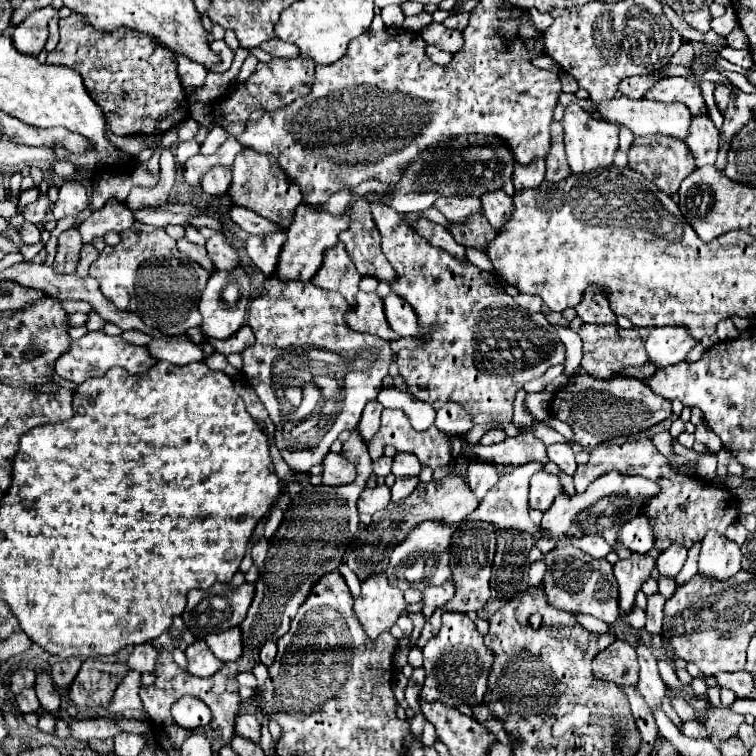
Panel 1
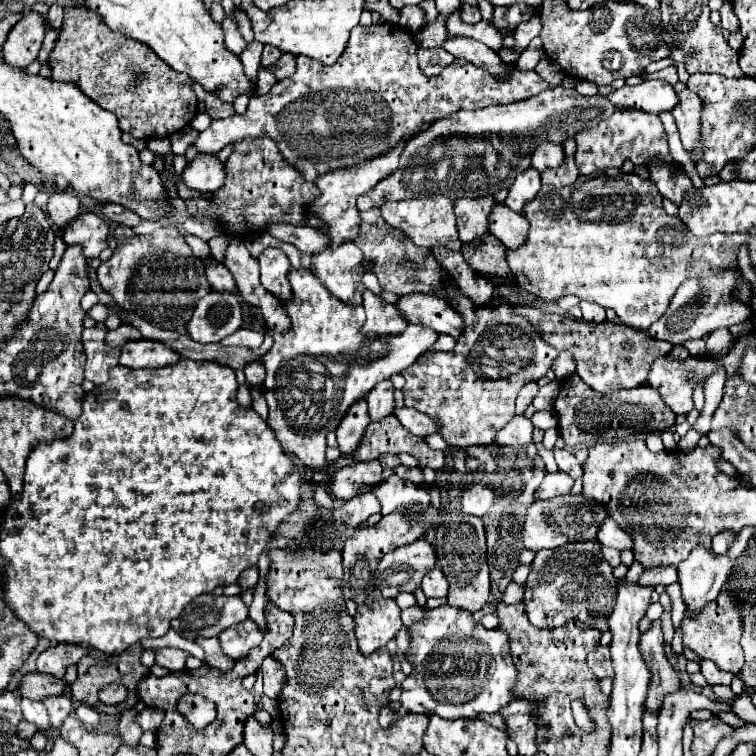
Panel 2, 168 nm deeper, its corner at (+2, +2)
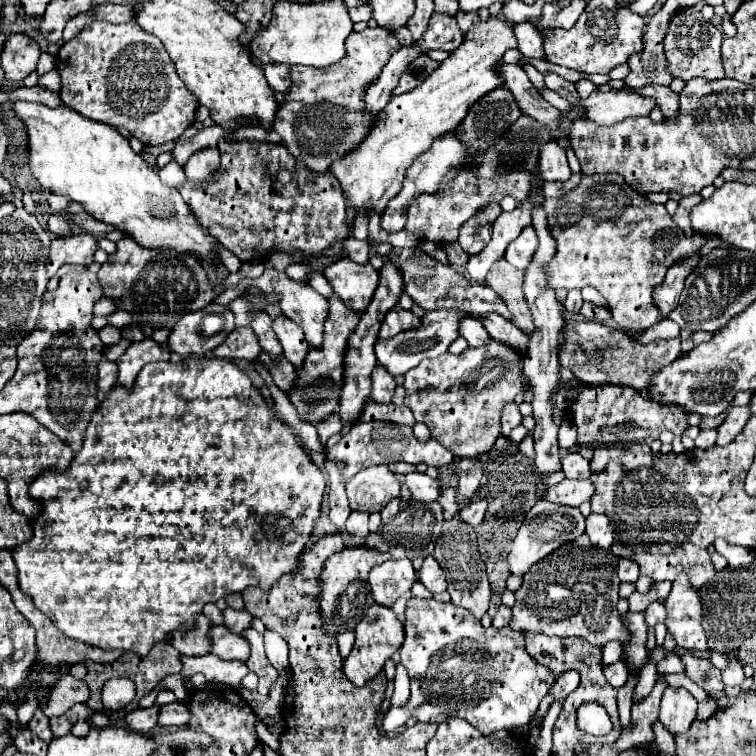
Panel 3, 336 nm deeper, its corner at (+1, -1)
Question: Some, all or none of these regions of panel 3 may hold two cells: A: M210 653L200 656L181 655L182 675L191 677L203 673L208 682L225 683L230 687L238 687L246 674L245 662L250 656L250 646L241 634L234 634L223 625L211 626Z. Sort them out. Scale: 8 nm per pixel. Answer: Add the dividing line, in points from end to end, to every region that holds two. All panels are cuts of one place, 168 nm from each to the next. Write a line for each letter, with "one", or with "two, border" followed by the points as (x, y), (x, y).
A: two, border (211, 652), (224, 660), (241, 660), (244, 662)

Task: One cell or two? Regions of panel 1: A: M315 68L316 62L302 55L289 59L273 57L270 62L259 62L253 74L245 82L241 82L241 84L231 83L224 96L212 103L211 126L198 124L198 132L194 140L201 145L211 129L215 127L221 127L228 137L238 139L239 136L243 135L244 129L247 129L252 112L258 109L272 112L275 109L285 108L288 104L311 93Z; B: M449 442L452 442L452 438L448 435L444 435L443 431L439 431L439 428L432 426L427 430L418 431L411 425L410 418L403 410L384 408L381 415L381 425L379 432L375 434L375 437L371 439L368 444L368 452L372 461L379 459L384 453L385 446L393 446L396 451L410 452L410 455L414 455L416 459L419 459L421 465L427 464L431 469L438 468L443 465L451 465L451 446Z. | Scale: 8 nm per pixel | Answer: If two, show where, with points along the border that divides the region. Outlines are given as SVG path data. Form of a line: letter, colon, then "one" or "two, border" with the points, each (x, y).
A: one
B: one

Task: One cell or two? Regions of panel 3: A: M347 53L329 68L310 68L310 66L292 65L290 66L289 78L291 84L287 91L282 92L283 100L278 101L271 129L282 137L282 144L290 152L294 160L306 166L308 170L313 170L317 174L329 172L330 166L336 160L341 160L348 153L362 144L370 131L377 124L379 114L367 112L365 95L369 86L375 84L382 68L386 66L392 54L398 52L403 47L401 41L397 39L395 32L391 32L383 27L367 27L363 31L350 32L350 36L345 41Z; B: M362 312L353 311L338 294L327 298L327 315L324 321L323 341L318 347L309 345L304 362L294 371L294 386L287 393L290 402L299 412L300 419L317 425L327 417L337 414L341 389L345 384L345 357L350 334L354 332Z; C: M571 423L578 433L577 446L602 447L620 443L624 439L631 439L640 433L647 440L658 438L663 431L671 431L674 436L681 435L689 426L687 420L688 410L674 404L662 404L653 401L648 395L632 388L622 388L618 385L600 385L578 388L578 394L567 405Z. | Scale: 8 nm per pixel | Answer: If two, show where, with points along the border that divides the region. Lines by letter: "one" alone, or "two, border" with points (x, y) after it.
A: one
B: one
C: one

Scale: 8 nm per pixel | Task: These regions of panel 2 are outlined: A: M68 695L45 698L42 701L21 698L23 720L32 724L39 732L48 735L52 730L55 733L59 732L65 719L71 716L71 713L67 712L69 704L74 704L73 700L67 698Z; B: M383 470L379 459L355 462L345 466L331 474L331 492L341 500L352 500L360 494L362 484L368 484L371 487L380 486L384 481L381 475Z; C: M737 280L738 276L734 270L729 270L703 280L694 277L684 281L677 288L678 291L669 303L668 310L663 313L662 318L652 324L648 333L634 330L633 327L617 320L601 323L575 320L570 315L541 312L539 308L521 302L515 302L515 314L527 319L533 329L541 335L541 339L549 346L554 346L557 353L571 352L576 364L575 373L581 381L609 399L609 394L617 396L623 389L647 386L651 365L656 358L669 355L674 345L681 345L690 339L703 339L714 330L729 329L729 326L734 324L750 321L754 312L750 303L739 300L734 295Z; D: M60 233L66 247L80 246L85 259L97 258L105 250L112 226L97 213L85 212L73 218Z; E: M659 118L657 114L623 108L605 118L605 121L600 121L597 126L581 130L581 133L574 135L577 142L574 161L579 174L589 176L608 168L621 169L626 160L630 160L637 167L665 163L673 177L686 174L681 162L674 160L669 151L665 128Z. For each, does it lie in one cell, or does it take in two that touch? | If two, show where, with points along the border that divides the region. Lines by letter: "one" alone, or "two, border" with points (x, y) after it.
A: two, border (42, 701), (48, 713), (52, 729)
B: one
C: two, border (647, 333), (655, 338), (665, 339), (674, 344)
D: one
E: one

